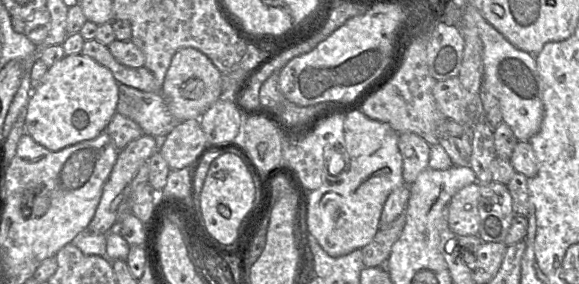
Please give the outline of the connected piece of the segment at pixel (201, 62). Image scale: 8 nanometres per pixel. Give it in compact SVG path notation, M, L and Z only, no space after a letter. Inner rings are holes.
M192 47L181 48L172 58L161 93L176 122L200 119L216 101L223 97L223 74L201 51Z

